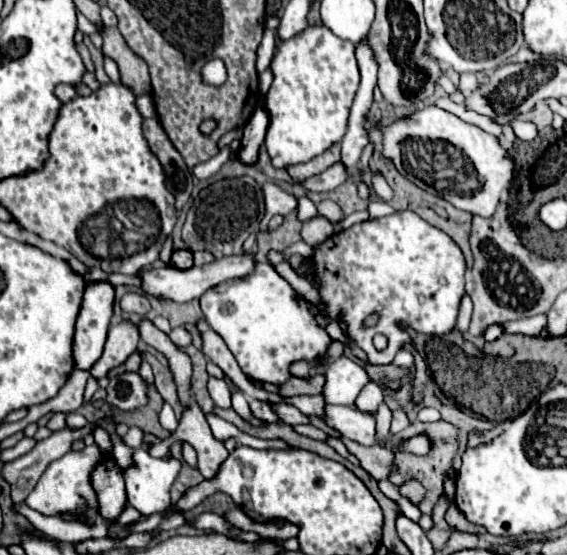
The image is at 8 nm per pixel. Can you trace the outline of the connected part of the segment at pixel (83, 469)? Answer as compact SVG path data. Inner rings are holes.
M88 445L84 451L76 453L76 451L70 451L66 453L64 457L60 457L58 461L52 461L48 465L48 469L42 473L38 485L34 487L34 491L28 495L26 503L44 513L44 515L58 515L58 513L74 513L74 505L72 505L72 497L80 495L86 499L88 503L88 509L86 509L86 515L88 515L88 523L94 521L96 513L98 513L98 501L96 501L96 493L90 485L90 473L94 469L94 465L102 459L102 453L96 445Z

